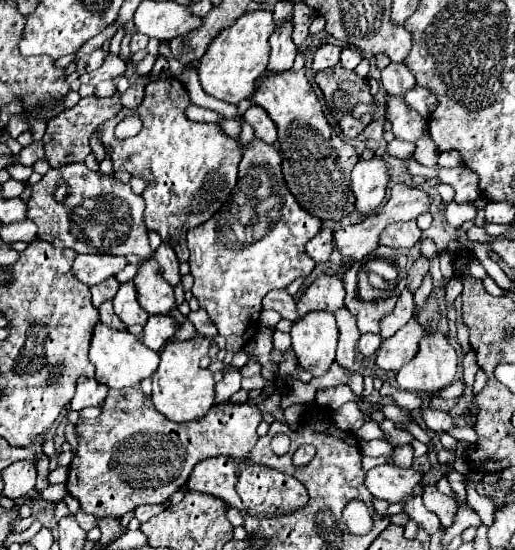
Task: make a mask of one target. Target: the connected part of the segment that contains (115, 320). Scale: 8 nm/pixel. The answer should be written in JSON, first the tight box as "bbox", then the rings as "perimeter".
{"bbox":[99,301,125,329],"perimeter":[[[103,301],[101,307],[99,307],[99,317],[103,323],[107,323],[109,327],[115,327],[115,329],[125,329],[123,323],[119,323],[119,317],[115,315],[113,307],[111,307],[111,301]]]}

